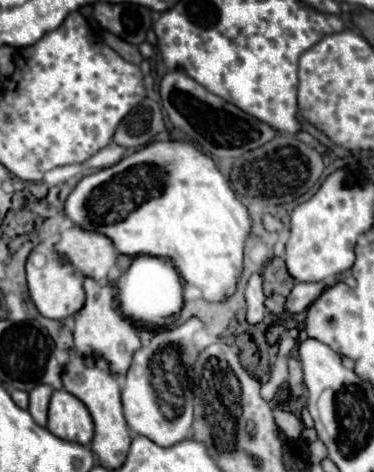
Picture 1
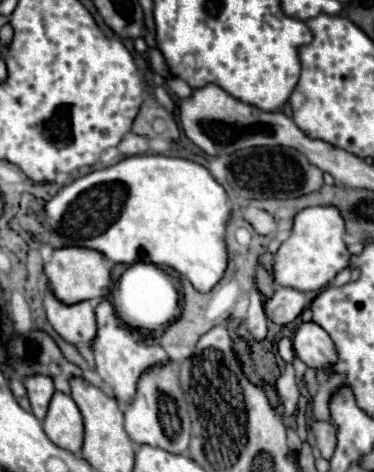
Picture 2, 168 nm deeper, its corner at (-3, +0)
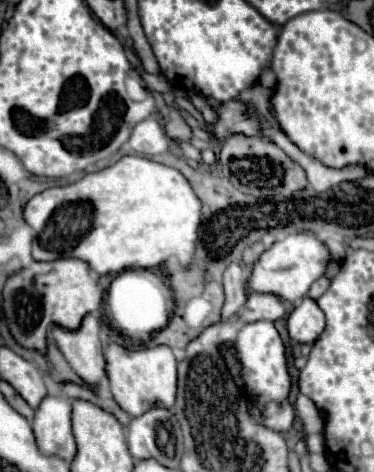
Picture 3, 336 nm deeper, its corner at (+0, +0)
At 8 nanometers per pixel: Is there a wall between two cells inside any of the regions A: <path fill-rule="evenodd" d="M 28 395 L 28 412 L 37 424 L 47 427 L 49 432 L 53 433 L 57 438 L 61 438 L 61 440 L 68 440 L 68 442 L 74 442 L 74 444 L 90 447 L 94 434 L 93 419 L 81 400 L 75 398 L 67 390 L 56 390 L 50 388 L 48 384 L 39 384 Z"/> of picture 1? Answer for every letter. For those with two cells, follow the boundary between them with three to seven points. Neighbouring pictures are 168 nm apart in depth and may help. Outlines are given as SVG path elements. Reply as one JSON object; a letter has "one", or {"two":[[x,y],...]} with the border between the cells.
{"A":{"two":[[54,389],[48,402],[46,426]]}}

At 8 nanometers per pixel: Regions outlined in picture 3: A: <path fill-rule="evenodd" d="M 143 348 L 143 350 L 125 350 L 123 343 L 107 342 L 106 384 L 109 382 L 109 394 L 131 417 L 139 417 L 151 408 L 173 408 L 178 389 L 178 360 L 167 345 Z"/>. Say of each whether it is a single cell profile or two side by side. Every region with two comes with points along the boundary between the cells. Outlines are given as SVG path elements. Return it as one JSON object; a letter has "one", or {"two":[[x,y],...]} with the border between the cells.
{"A":"one"}

